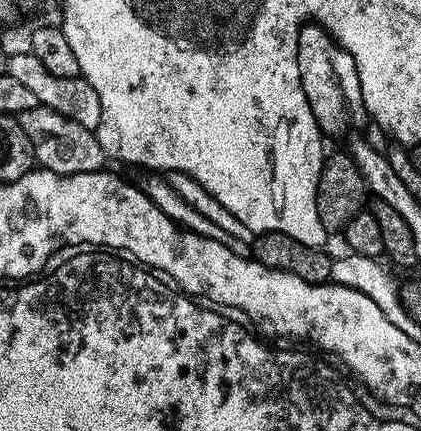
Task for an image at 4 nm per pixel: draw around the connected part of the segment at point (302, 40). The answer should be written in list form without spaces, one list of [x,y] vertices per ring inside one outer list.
[[[318,23],[304,24],[299,30],[299,82],[305,91],[305,99],[309,99],[313,119],[317,119],[324,134],[343,133],[350,125],[361,124],[363,117],[365,121],[365,106],[357,63],[353,55],[349,55],[349,51],[345,51],[345,47],[341,47],[339,42]]]

